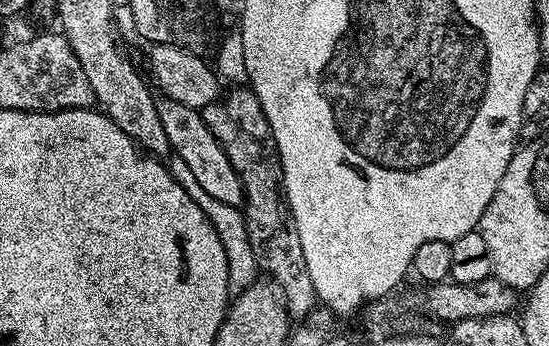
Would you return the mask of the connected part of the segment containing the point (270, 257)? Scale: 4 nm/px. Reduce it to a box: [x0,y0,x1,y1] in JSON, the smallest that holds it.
[201,88,318,320]

